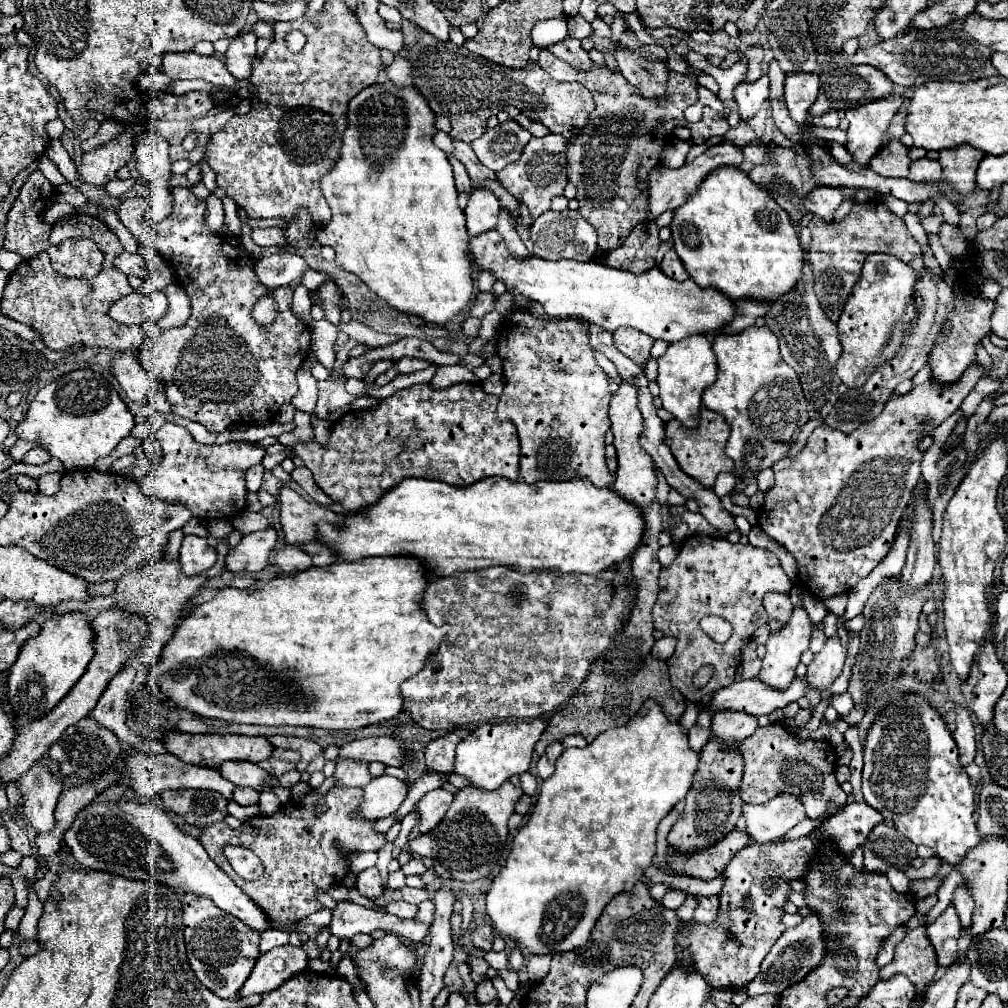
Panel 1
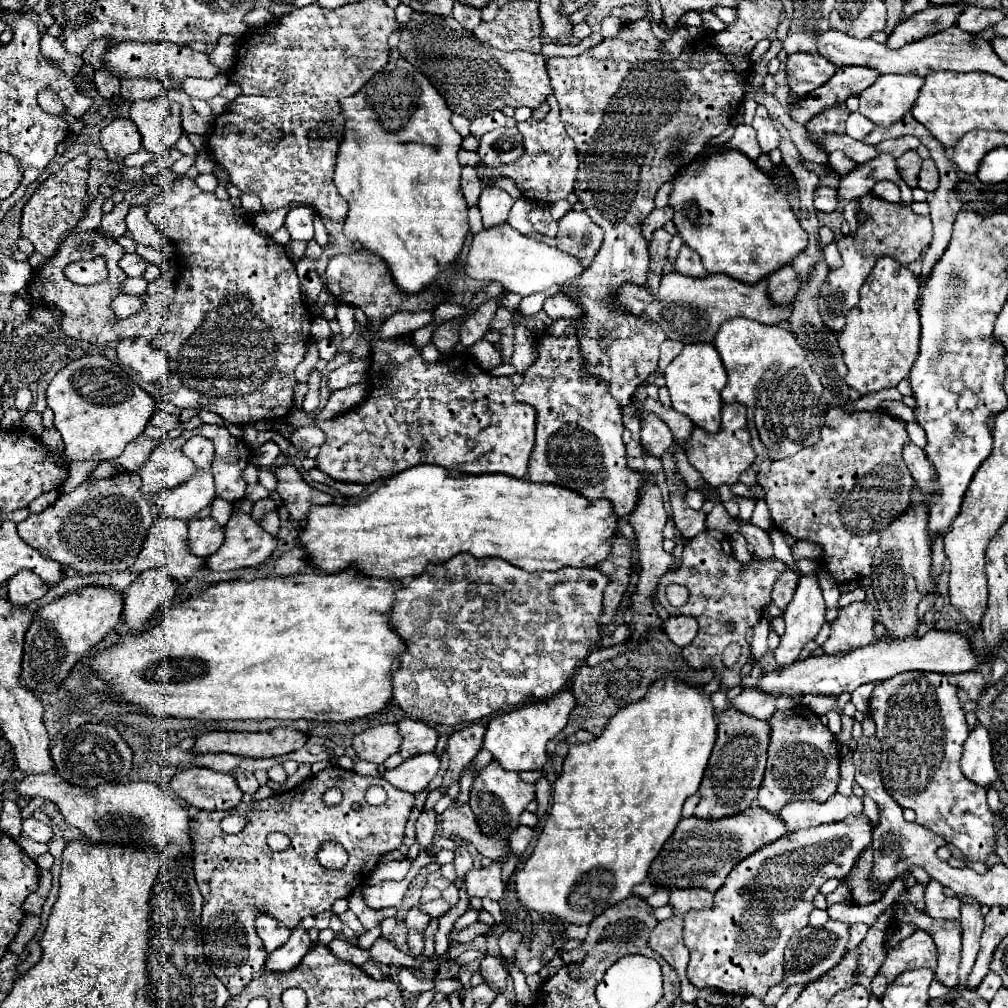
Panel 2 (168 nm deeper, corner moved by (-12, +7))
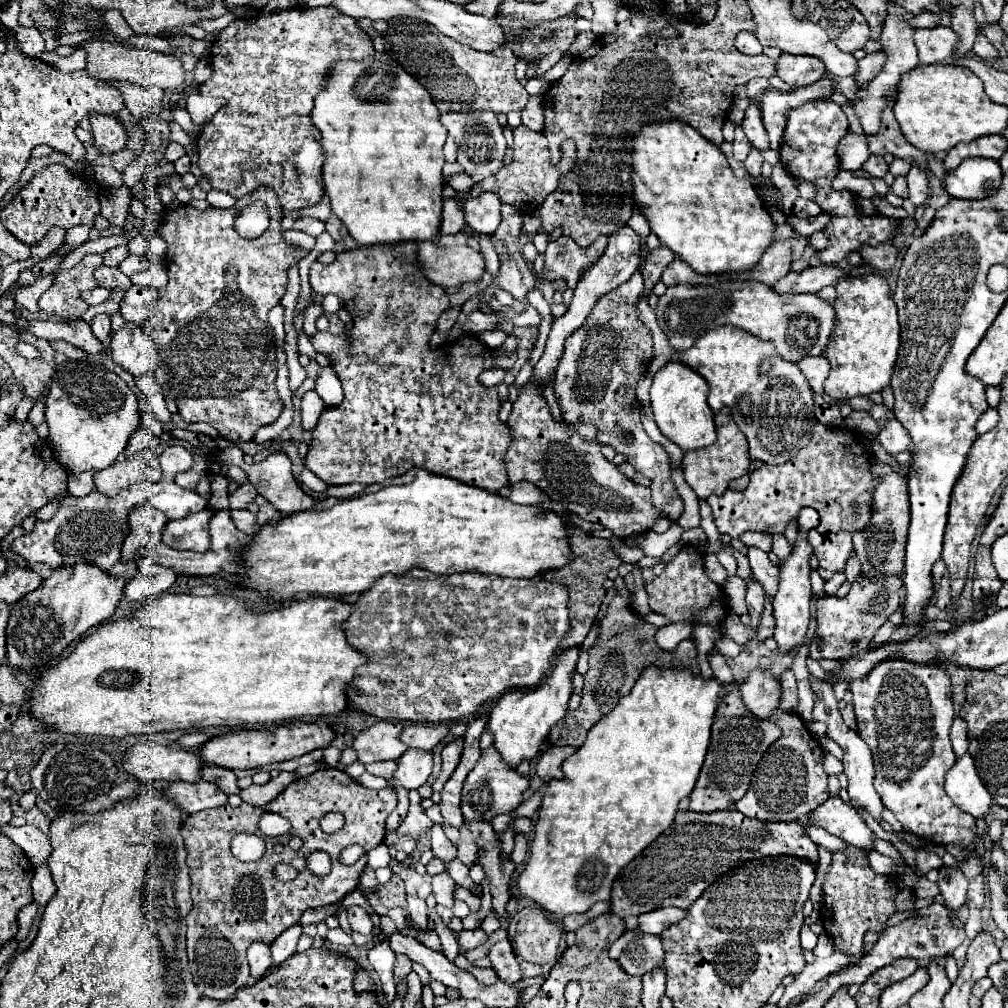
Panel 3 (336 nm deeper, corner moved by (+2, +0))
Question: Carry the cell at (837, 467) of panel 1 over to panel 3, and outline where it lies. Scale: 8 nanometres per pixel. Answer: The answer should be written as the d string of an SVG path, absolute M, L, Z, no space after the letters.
M824 424L814 426L814 434L808 446L804 446L794 458L784 464L770 466L762 464L758 470L750 472L750 484L746 490L734 492L726 490L722 496L710 496L710 508L714 514L714 522L722 534L730 534L738 538L746 530L768 532L768 534L784 534L790 520L798 518L798 512L804 506L812 506L820 512L820 524L808 532L808 542L818 558L818 572L824 580L830 580L836 572L844 572L846 560L854 552L852 536L856 530L862 530L870 524L872 518L872 496L880 478L872 474L872 450L864 444L864 436L860 432L852 432L848 428L830 428Z

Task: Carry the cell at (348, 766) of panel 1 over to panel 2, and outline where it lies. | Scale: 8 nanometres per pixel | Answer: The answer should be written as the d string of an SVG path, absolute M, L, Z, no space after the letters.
M384 723L362 731L354 737L352 747L360 759L382 765L384 759L400 751L400 733L396 731L396 723Z

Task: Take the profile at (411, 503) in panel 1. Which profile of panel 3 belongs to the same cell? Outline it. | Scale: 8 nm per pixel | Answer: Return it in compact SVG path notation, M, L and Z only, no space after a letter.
M414 468L400 478L392 478L392 484L376 492L336 500L334 506L324 510L312 508L284 516L276 526L262 526L254 540L246 546L244 566L248 566L250 572L242 574L240 582L246 588L260 590L264 598L286 602L300 592L320 596L362 594L384 574L406 572L414 566L434 574L478 570L508 578L536 578L574 560L568 540L568 522L552 510L544 510L540 506L520 506L500 494Z

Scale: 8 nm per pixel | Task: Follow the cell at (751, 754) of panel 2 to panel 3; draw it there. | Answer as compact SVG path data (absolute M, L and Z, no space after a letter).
M730 690L718 704L714 724L712 724L712 736L708 754L704 760L704 766L700 770L698 782L690 794L690 812L718 812L728 810L730 804L736 804L746 792L750 778L766 752L766 748L780 736L780 728L768 720L758 720L754 714L750 714L742 700L738 690Z

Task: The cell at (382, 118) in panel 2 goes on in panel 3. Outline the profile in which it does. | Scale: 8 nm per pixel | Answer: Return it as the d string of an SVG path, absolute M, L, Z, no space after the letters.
M376 54L370 60L360 60L360 62L340 62L334 64L330 70L328 86L324 92L318 94L314 100L314 110L312 110L312 122L314 126L322 132L322 148L324 148L324 166L322 166L322 176L324 176L324 192L332 202L332 212L342 220L342 224L348 228L350 236L358 246L380 246L380 244L400 244L400 242L434 242L440 236L440 224L442 224L442 190L444 190L444 180L442 180L442 166L444 166L444 142L446 142L446 128L440 124L440 112L434 108L434 102L430 100L430 94L418 80L414 80L402 66L394 64L388 54Z

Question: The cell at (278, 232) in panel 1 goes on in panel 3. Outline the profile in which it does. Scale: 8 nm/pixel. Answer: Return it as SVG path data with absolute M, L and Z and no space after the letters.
M306 216L300 218L300 220L296 220L292 228L294 228L294 230L302 230L302 232L312 234L312 236L318 236L318 234L324 232L324 224L322 224L320 220L316 220L316 218L306 218Z

